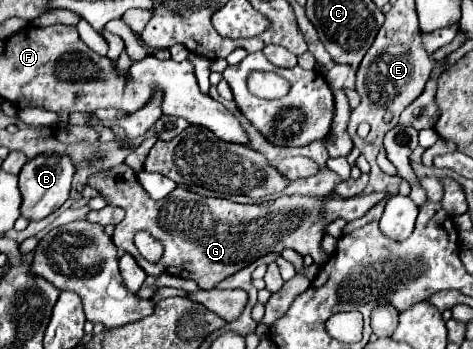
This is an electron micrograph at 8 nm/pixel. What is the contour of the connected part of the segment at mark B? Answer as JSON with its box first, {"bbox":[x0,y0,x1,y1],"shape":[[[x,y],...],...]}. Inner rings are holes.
{"bbox":[19,156,75,220],"shape":[[[37,156],[29,160],[19,172],[19,190],[23,198],[21,216],[25,216],[27,220],[41,220],[59,210],[63,202],[69,198],[73,172],[75,168],[67,156]]]}

